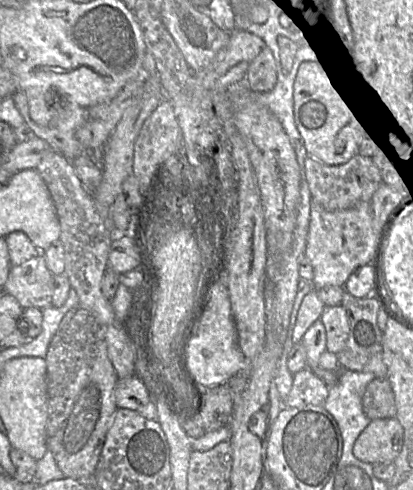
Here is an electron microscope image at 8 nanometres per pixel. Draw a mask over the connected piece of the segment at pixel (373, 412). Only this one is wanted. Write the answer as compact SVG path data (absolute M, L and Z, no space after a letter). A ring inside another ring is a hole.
M375 377L366 386L362 396L362 408L370 420L395 417L395 399L386 378Z

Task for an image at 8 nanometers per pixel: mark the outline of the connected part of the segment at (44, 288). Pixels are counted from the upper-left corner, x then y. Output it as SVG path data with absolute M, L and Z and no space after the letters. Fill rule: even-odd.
M43 253L10 267L4 293L12 295L23 309L51 306L53 274L48 270Z

